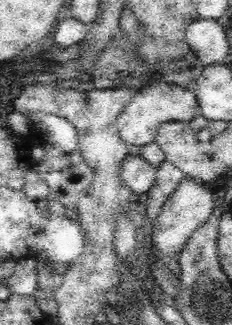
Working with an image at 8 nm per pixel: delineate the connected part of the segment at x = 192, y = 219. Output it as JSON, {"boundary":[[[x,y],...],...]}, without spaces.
{"boundary":[[[182,179],[176,191],[166,200],[161,211],[153,219],[152,249],[157,256],[165,260],[178,257],[179,252],[186,249],[193,234],[209,220],[216,205],[216,197],[204,184],[198,184],[192,179]]]}

